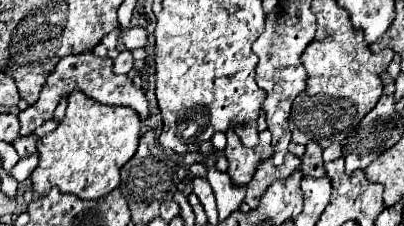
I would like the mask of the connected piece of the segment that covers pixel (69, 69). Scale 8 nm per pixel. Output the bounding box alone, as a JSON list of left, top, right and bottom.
[18,52,148,136]

